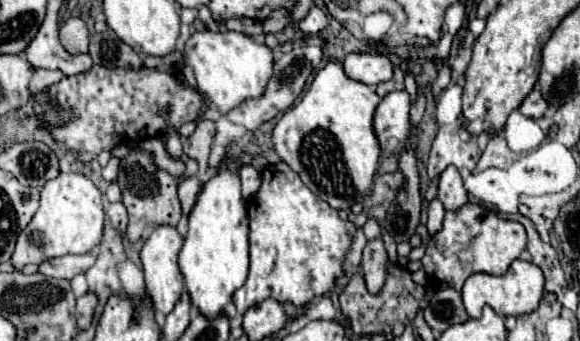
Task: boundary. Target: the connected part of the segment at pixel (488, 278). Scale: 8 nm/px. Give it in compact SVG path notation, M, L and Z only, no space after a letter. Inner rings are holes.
M515 260L503 276L491 276L491 274L469 276L461 294L463 294L465 310L471 318L479 318L485 304L489 304L499 316L509 316L509 314L519 316L519 314L529 314L539 306L539 300L543 294L543 282L545 278L539 266L535 266L533 262Z

